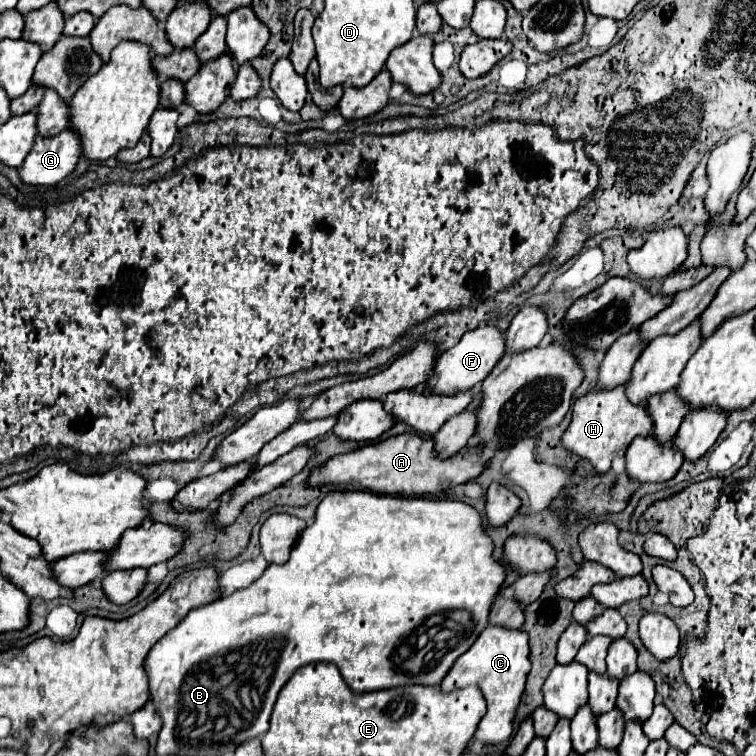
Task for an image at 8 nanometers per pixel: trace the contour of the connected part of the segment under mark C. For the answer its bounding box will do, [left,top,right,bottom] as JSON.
[440,625,530,743]

